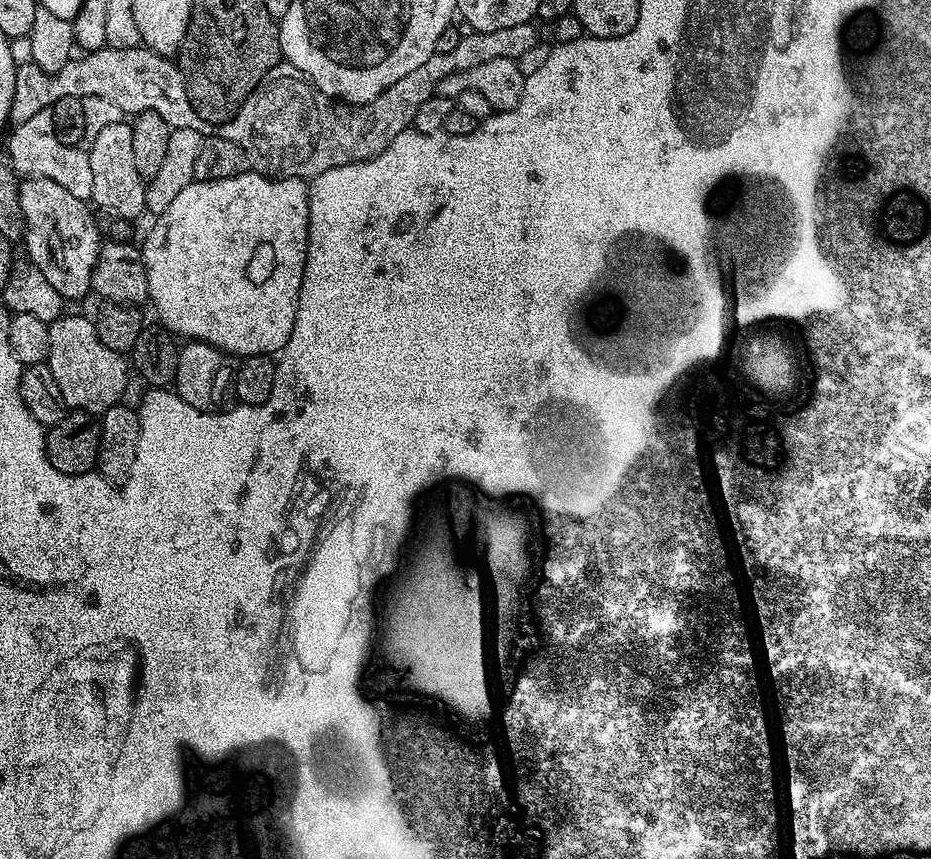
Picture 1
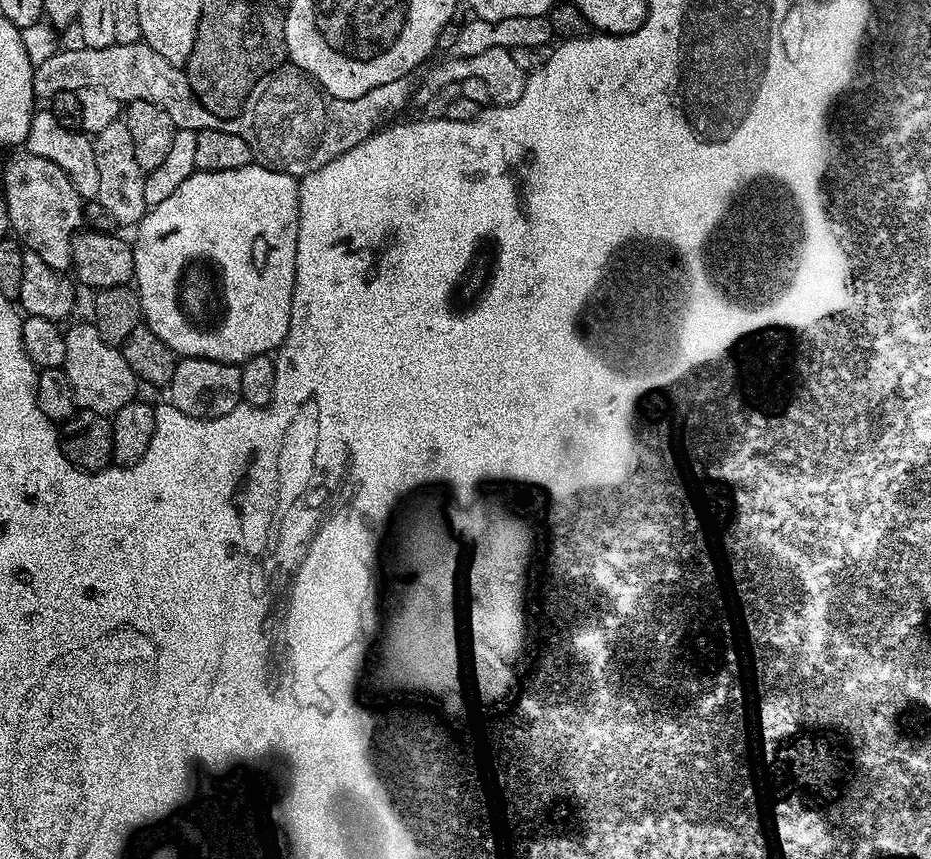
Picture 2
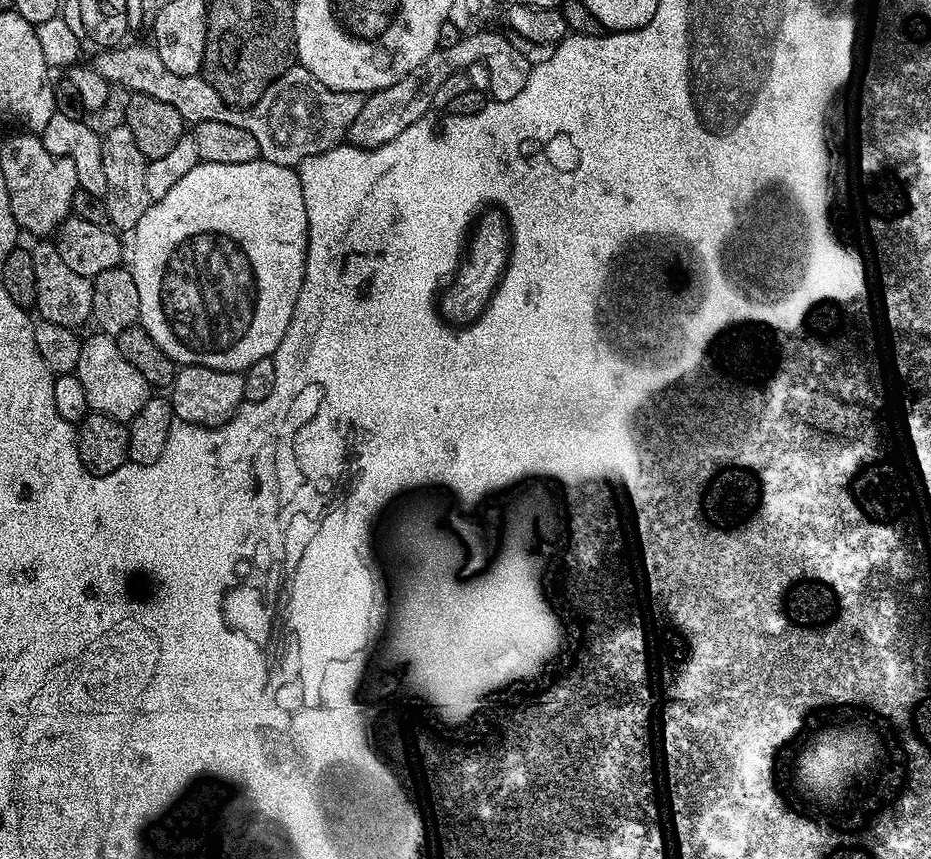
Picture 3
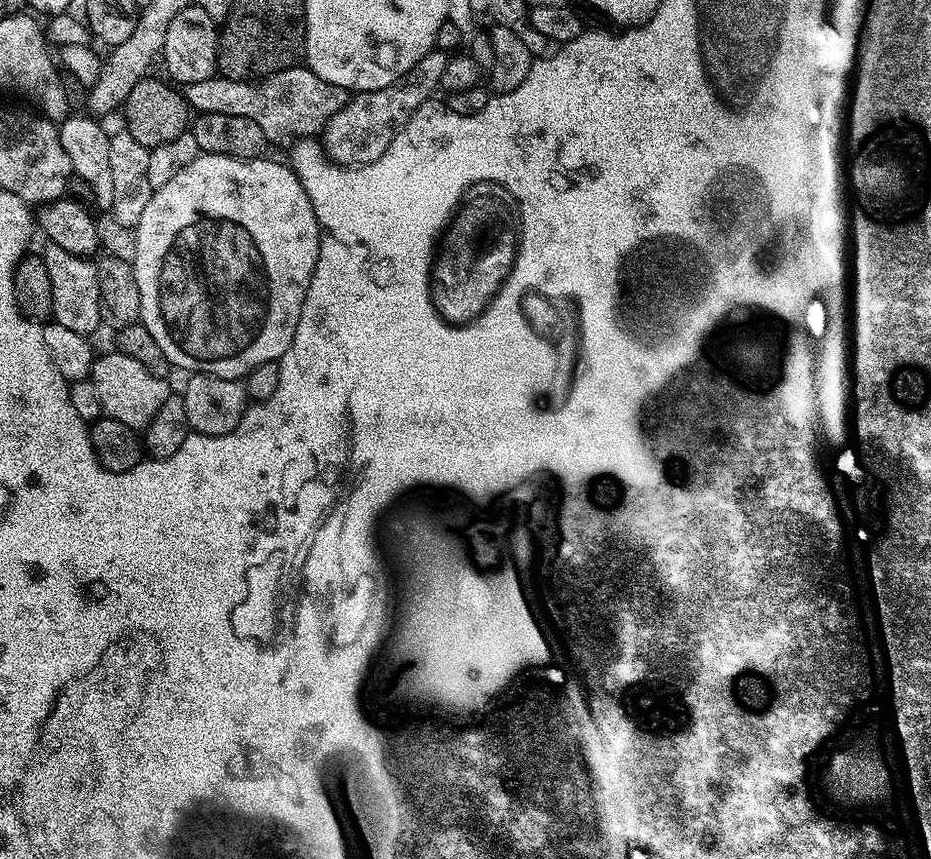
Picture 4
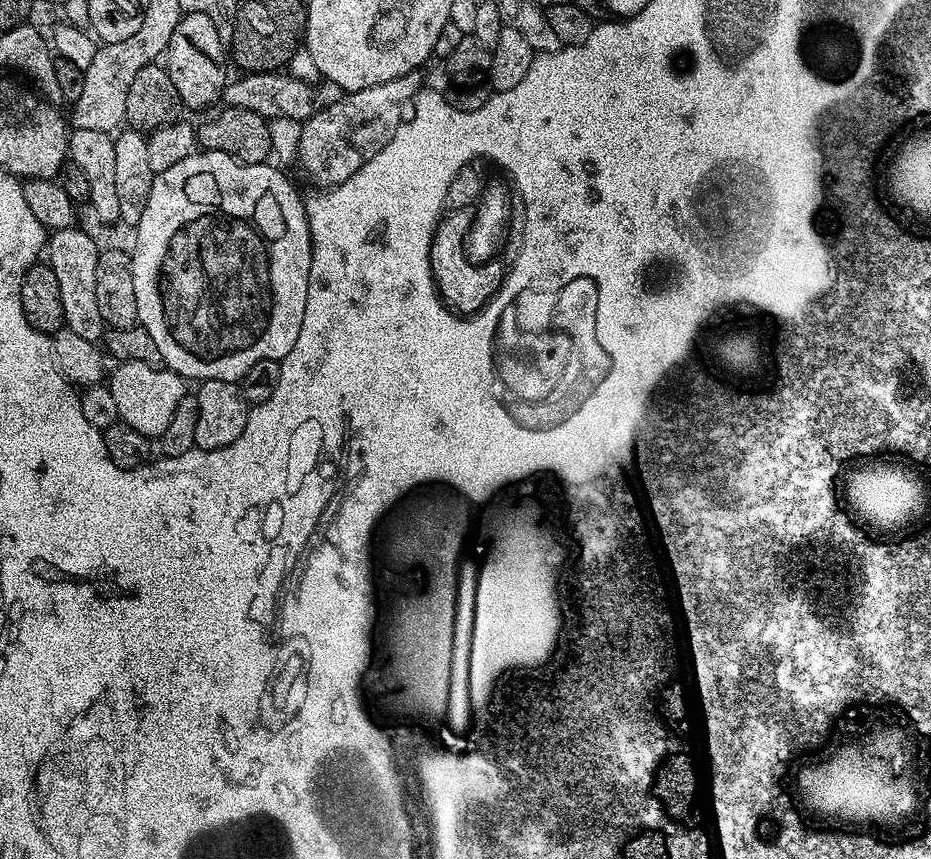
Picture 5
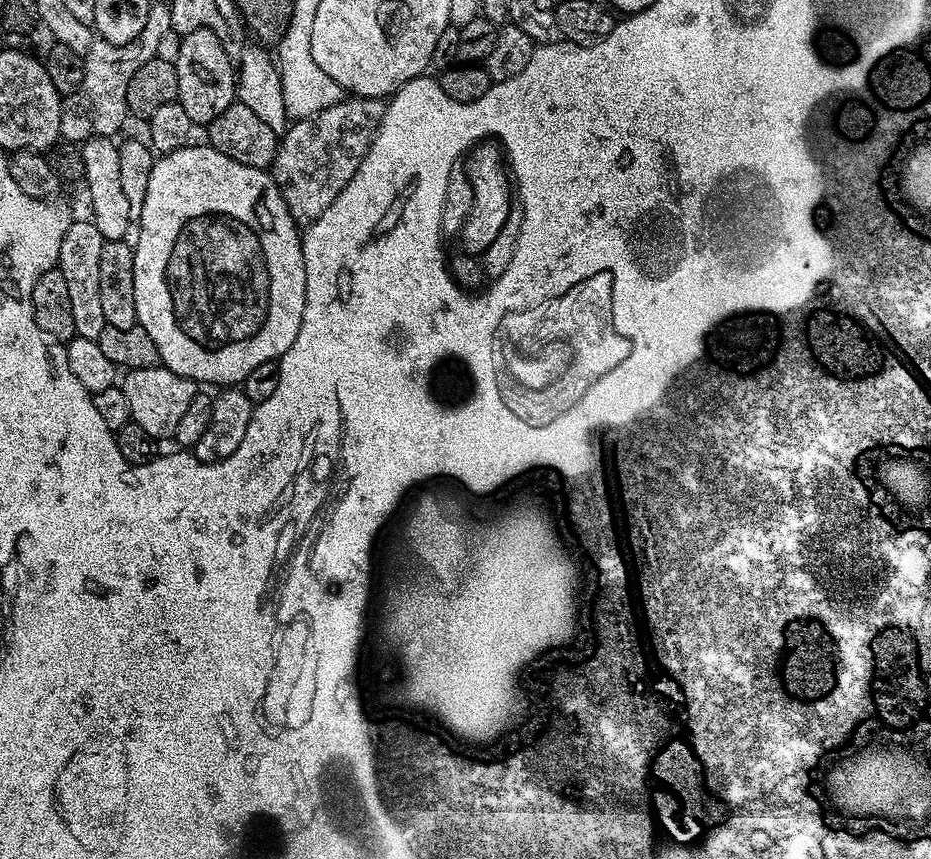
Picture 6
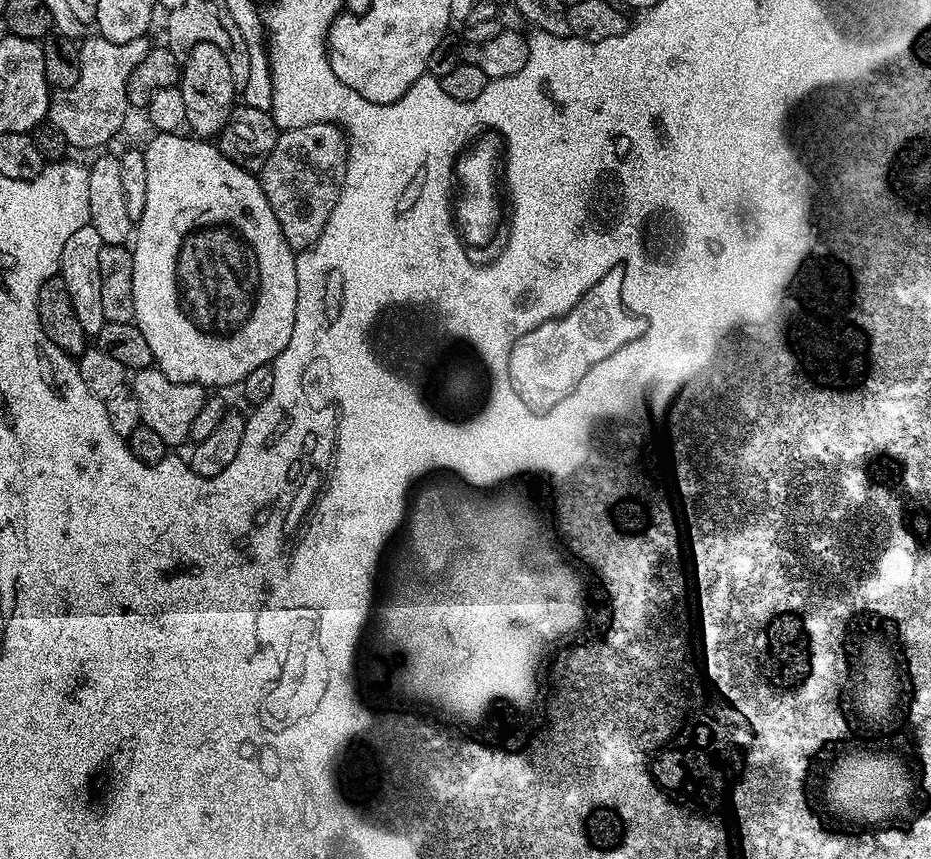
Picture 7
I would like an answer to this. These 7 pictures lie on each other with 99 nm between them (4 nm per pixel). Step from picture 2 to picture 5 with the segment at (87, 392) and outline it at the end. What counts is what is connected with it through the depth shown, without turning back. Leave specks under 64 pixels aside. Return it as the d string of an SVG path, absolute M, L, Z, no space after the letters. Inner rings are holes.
M120 362L115 367L113 372L111 369L107 386L114 394L120 420L134 426L134 430L138 430L138 434L143 436L163 437L166 426L170 426L170 418L174 418L178 402L182 402L182 398L186 395L184 377L167 366L155 368L146 366L146 362Z

